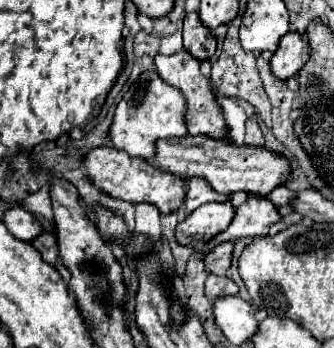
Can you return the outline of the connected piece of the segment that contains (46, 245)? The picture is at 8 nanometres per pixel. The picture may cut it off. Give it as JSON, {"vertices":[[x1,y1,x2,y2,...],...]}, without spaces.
{"vertices":[[49,231,41,233,33,243,31,243,45,259,45,263,49,265,55,265,57,263,57,257,59,257,59,249,57,249,57,237]]}

